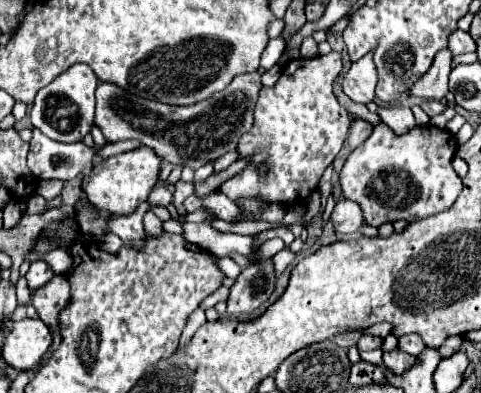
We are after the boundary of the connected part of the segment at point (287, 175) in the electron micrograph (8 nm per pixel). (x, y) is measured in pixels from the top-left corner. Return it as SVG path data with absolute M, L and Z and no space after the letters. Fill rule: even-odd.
M338 52L316 56L312 60L294 58L282 70L276 86L262 86L256 102L254 126L240 136L236 146L238 160L248 158L250 162L242 172L220 186L222 194L232 202L254 198L264 204L286 206L308 200L348 136L348 112L338 104L332 92L332 82L340 72L342 60ZM262 166L266 168L264 172L260 172Z

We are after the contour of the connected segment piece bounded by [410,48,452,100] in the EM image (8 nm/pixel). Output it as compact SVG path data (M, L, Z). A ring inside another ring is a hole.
M448 48L440 50L434 58L432 68L412 84L410 96L424 100L442 100L448 94L448 74L452 68L450 64L452 64L450 50Z

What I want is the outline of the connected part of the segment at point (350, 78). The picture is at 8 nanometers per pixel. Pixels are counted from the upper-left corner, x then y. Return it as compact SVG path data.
M370 56L352 62L352 68L344 76L344 94L354 102L368 104L374 100L374 90L378 82L378 72Z

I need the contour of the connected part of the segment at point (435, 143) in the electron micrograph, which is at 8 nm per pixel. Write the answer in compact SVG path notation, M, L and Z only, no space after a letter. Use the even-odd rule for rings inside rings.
M378 124L374 126L374 132L370 134L370 138L348 156L340 172L342 194L344 198L354 200L362 206L364 218L370 226L380 226L380 224L396 222L396 220L416 222L416 220L434 216L438 212L452 208L452 204L462 192L462 178L456 174L452 166L454 156L456 156L456 138L448 130L442 130L436 126L416 126L410 132L398 136L386 124Z

